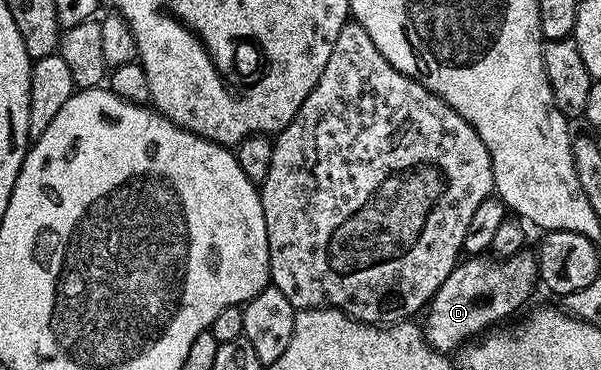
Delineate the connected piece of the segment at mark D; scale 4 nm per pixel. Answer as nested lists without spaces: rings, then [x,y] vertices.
[[[526,248],[516,255],[497,260],[490,256],[470,256],[459,261],[425,307],[426,342],[440,354],[457,351],[469,340],[497,327],[501,318],[516,313],[529,300],[534,285],[537,287],[539,282],[537,257],[531,251],[529,254]]]

